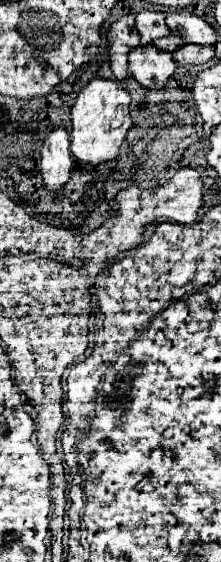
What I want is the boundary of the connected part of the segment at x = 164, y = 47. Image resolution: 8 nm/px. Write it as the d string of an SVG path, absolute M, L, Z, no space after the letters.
M168 35L168 37L162 37L162 39L154 41L154 47L158 51L168 51L168 53L176 51L180 45L184 45L184 41L182 41L182 37L176 37L176 35Z

